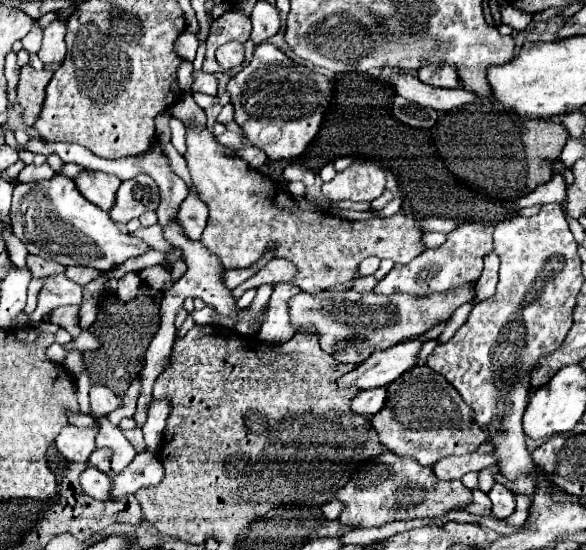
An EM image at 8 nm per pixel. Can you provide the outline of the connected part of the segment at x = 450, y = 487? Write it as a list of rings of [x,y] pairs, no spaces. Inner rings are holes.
[[[386,452],[340,488],[336,494],[338,500],[346,504],[340,514],[340,522],[354,528],[378,528],[394,520],[414,520],[414,518],[434,518],[444,516],[458,506],[466,506],[472,500],[472,492],[460,480],[438,480],[432,468],[420,466],[412,456],[396,456]]]

